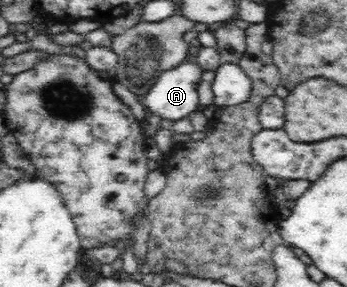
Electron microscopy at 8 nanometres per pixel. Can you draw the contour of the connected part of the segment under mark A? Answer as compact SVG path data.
M185 59L177 69L161 73L142 101L145 111L161 121L179 121L195 113L200 106L198 79L201 70L195 61Z

